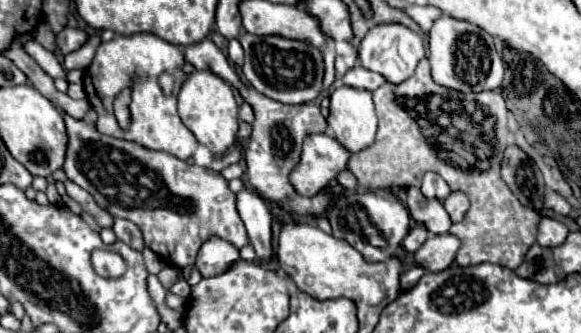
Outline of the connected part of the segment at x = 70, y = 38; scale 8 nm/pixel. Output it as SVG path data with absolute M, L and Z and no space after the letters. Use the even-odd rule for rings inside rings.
M64 27L58 35L56 35L56 45L58 49L62 51L62 55L68 55L76 49L80 49L88 39L88 33L84 33L82 29L70 29L70 27Z

